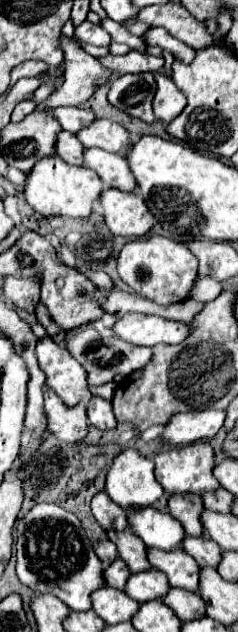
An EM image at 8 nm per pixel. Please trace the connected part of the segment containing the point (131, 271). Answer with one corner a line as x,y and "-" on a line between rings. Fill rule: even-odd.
151,235
149,239
137,239
123,245
117,257
117,271
121,279
141,297
161,305
183,301
197,277
197,257
187,251
185,243

